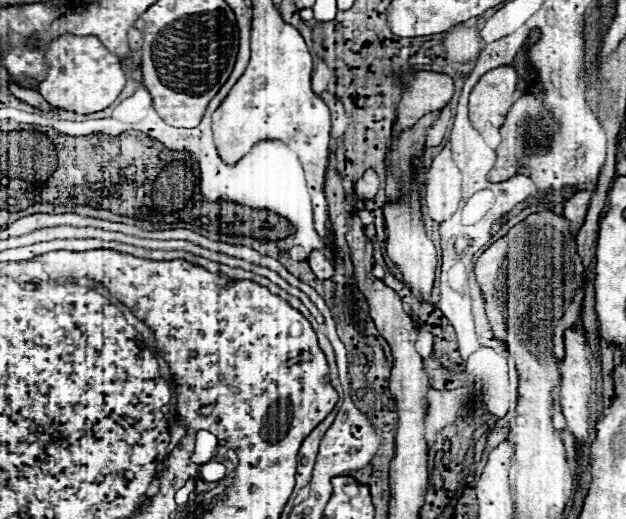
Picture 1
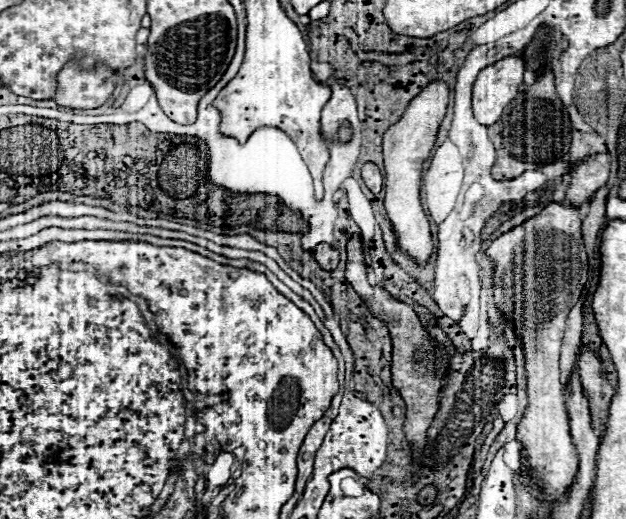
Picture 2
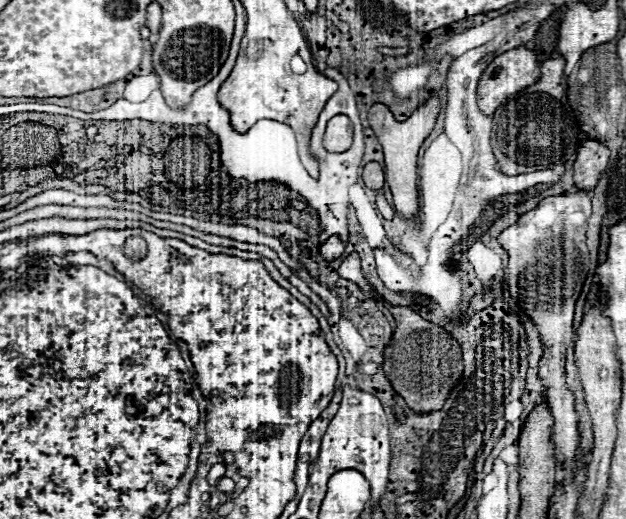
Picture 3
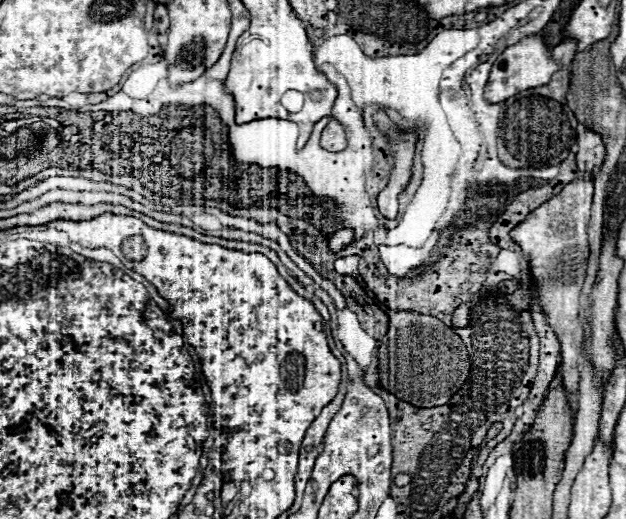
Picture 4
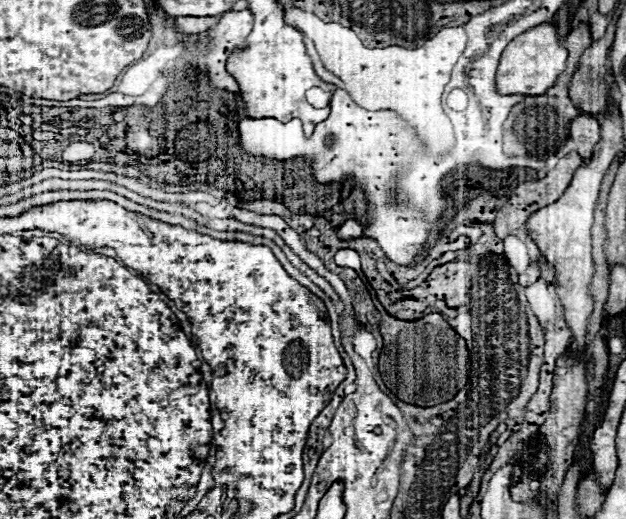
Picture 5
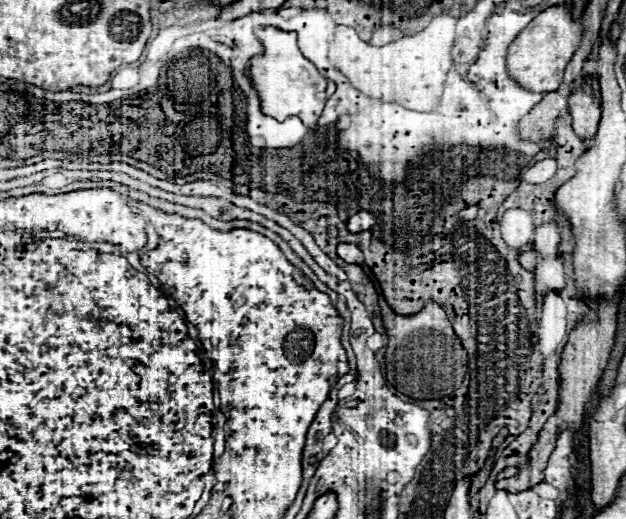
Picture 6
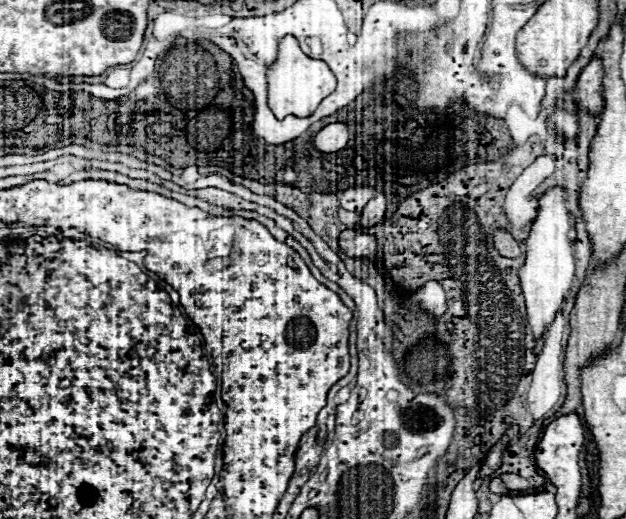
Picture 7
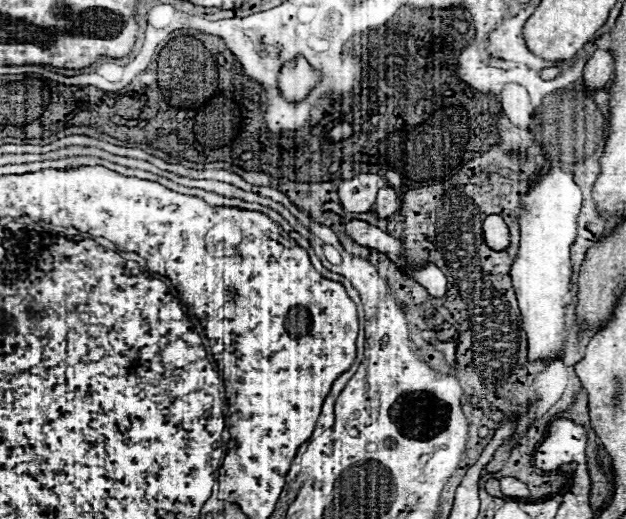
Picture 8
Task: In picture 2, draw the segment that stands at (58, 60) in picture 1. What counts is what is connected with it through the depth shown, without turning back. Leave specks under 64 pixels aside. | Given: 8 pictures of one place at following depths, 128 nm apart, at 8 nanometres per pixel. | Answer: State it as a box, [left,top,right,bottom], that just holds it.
[52,62,118,108]

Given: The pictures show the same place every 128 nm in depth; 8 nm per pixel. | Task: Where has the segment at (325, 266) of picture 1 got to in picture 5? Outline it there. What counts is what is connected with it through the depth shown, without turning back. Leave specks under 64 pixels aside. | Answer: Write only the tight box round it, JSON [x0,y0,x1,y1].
[338,220,364,240]

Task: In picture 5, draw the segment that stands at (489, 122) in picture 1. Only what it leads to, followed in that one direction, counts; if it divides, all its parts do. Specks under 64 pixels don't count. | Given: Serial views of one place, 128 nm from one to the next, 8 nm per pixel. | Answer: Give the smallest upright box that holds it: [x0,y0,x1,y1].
[496,22,568,96]

